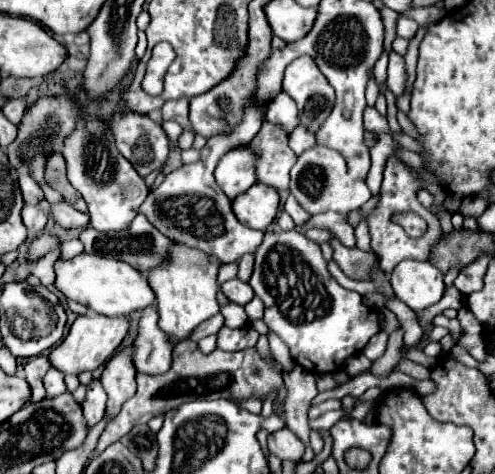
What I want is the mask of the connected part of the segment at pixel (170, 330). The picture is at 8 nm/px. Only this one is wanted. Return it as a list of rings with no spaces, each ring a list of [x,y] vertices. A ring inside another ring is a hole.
[[[173,244],[169,262],[163,268],[155,268],[149,272],[149,286],[153,288],[157,298],[159,328],[165,332],[171,344],[189,340],[189,334],[193,334],[193,330],[201,322],[209,320],[213,314],[219,312],[219,304],[215,300],[215,294],[219,290],[217,264],[217,258],[211,258],[201,250]]]

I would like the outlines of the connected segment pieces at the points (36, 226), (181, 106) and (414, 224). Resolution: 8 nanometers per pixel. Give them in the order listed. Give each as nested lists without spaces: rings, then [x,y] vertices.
[[[25,206],[23,208],[23,224],[27,226],[29,234],[41,234],[47,226],[45,212],[39,206]]]
[[[169,100],[163,104],[163,120],[175,120],[183,128],[189,128],[189,100]]]
[[[401,216],[401,226],[405,228],[405,232],[409,234],[409,236],[421,236],[425,230],[427,230],[427,224],[419,218],[419,216]]]

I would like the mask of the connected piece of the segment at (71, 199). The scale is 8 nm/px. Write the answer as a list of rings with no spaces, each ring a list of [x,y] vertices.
[[[51,154],[47,158],[47,170],[45,170],[45,180],[51,188],[59,190],[61,196],[79,212],[87,212],[85,200],[77,194],[77,190],[71,186],[71,182],[67,180],[65,174],[65,160],[61,158],[61,154]]]

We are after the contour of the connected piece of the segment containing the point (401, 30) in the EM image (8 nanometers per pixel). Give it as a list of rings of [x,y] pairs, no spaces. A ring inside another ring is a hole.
[[[405,16],[397,18],[397,26],[395,26],[397,36],[415,36],[417,28],[419,28],[419,24],[413,18],[405,18]]]

